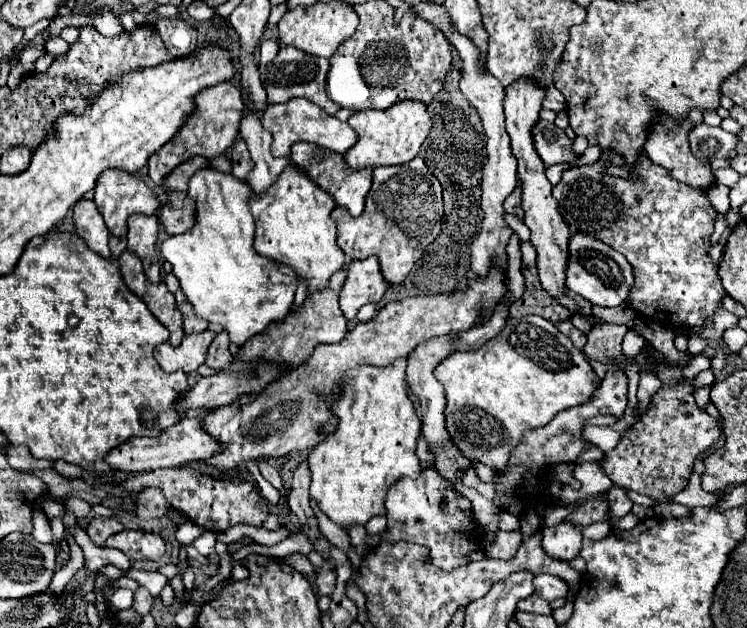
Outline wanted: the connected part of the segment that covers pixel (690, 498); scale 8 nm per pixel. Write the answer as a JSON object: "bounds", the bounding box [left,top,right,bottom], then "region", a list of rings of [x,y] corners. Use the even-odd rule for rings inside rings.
{"bounds":[669,473,724,508],"region":[[[692,473],[688,486],[681,492],[672,496],[669,501],[685,505],[689,508],[710,506],[716,503],[724,490],[717,491],[715,496],[701,488],[701,475]]]}

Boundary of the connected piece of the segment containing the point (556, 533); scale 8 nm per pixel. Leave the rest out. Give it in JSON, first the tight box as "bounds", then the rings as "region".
{"bounds":[540,523,582,561],"region":[[[558,523],[554,527],[544,527],[540,531],[540,543],[548,557],[558,561],[572,561],[580,553],[582,533],[578,527],[568,527],[568,523]]]}

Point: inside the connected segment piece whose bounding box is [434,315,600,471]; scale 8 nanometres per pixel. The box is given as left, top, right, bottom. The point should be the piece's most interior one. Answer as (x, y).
(520, 380)

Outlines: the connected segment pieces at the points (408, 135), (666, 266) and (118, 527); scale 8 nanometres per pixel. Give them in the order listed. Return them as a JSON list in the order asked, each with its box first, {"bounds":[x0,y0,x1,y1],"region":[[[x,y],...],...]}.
[{"bounds":[344,101,432,171],"region":[[[406,101],[406,103],[396,103],[396,107],[390,107],[386,111],[360,111],[354,113],[348,119],[348,125],[358,133],[356,145],[344,153],[344,161],[350,169],[360,171],[366,167],[380,167],[380,165],[402,165],[414,159],[420,151],[420,145],[430,133],[432,119],[422,103],[416,101]]]},{"bounds":[554,151,726,327],"region":[[[604,151],[602,159],[606,161],[570,167],[568,171],[564,171],[562,181],[554,187],[554,197],[558,199],[562,215],[566,223],[570,223],[572,233],[588,233],[604,241],[606,245],[610,245],[628,259],[628,263],[634,269],[634,287],[630,289],[628,303],[640,315],[674,327],[704,325],[704,321],[716,313],[726,295],[724,287],[720,285],[716,265],[708,255],[708,251],[714,247],[710,235],[714,233],[714,221],[718,213],[712,209],[706,191],[672,179],[664,167],[652,163],[646,155],[640,155],[636,159],[634,163],[636,167],[632,167],[630,177],[626,179],[612,177],[604,171],[608,163],[622,165],[624,163],[622,155]]]},{"bounds":[86,517,122,545],"region":[[[96,517],[89,523],[86,532],[89,537],[92,537],[92,541],[96,545],[104,545],[106,539],[118,531],[122,531],[122,523],[120,521],[114,521],[114,517],[106,519],[106,517]]]}]

